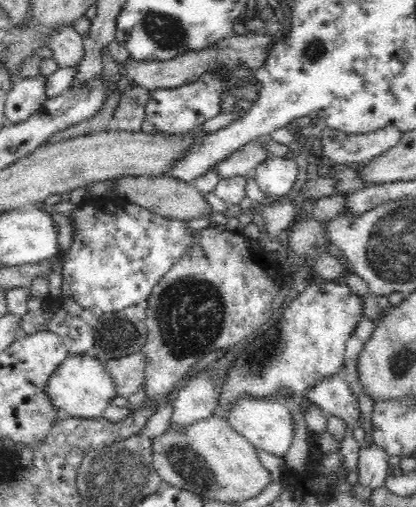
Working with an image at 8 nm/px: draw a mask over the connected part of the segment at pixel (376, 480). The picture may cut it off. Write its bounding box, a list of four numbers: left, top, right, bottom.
[357,443,392,490]

